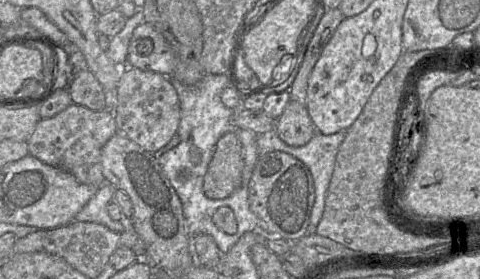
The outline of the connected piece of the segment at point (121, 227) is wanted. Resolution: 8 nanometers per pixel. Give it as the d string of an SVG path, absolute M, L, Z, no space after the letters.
M105 182L80 212L77 213L74 221L99 223L114 232L123 232L128 227L129 222L127 220L113 220L107 209L108 202L114 196L115 191L114 185Z

